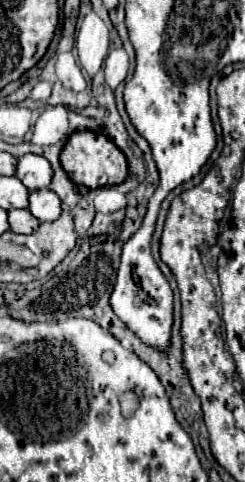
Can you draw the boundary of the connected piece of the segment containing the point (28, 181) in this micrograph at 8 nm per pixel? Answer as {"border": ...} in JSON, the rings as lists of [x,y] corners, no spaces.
{"border":[[[26,154],[18,160],[18,168],[16,168],[16,178],[20,178],[20,182],[32,192],[38,188],[48,188],[50,180],[52,180],[52,168],[50,162],[42,156],[36,154]]]}

